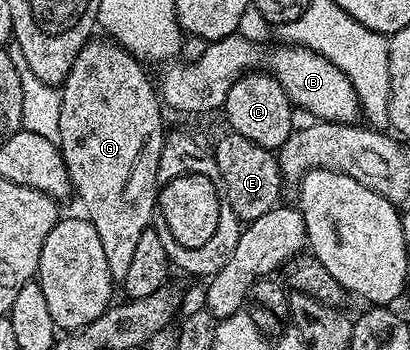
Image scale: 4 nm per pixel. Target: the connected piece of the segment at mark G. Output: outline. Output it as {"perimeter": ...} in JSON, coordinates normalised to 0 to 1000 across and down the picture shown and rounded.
{"perimeter":[[[227,106],[207,123],[205,137],[190,151],[190,163],[180,163],[180,186],[171,197],[166,217],[156,223],[151,246],[144,251],[146,286],[151,289],[151,334],[141,334],[141,380],[146,383],[146,406],[141,411],[156,469],[166,486],[166,517],[180,557],[205,577],[210,600],[210,623],[224,634],[229,654],[239,654],[239,680],[249,689],[249,711],[259,723],[259,757],[268,769],[268,791],[276,811],[300,811],[307,777],[317,769],[317,754],[327,737],[327,720],[337,700],[337,677],[346,677],[351,660],[363,657],[366,640],[373,634],[380,609],[380,571],[393,566],[395,526],[385,511],[385,483],[395,460],[395,426],[400,423],[400,400],[405,394],[405,371],[400,374],[400,329],[395,314],[395,286],[385,269],[385,249],[378,234],[361,229],[361,214],[351,206],[354,183],[334,169],[329,157],[320,157],[310,140],[293,131],[280,111],[271,106]]]}

